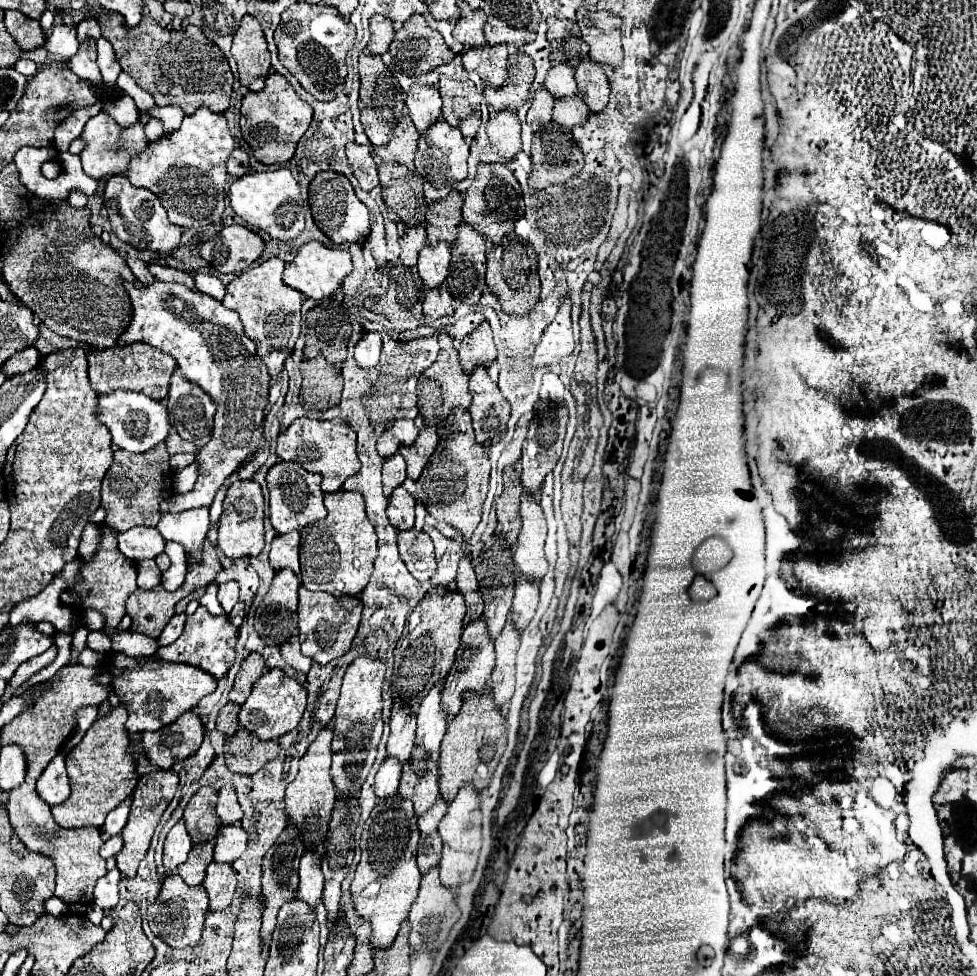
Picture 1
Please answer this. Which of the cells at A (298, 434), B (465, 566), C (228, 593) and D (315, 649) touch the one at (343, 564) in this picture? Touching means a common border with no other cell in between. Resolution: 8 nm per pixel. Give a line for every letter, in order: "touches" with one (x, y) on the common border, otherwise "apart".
A: touches (333, 491)
B: apart
C: apart
D: touches (335, 595)

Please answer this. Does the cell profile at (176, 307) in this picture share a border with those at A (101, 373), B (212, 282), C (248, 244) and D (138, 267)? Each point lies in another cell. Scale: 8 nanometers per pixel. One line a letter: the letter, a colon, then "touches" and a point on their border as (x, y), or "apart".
A: touches (153, 347)
B: touches (208, 295)
C: apart
D: touches (147, 284)

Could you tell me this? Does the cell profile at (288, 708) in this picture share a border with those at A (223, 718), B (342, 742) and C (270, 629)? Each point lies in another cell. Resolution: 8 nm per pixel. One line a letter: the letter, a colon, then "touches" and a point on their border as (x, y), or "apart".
A: touches (237, 716)
B: apart
C: apart

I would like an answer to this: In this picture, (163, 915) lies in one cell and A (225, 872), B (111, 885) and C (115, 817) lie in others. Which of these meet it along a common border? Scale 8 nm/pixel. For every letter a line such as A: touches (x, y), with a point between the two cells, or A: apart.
A: touches (207, 895)
B: apart
C: apart

